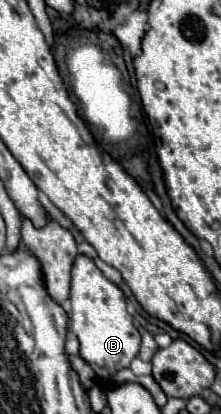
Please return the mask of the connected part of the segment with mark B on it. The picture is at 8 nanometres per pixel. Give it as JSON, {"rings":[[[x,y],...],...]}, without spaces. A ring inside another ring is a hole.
{"rings":[[[79,255],[71,271],[71,329],[79,339],[79,355],[85,359],[101,387],[111,387],[111,377],[131,365],[139,353],[141,335],[127,313],[123,291],[111,283],[93,263],[91,257]]]}

